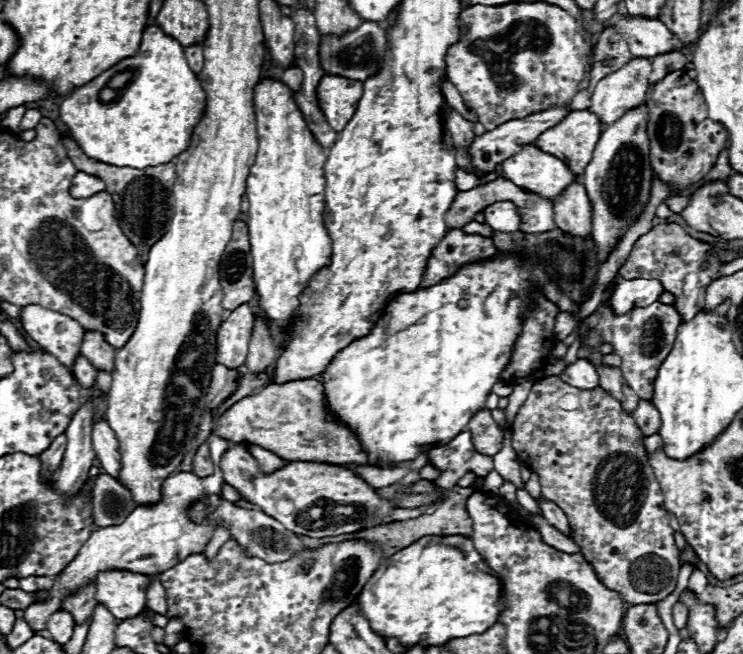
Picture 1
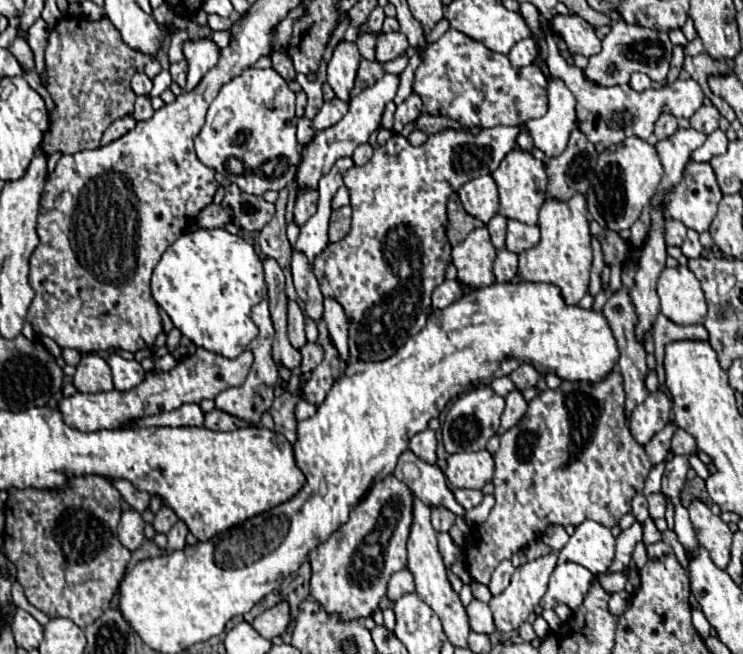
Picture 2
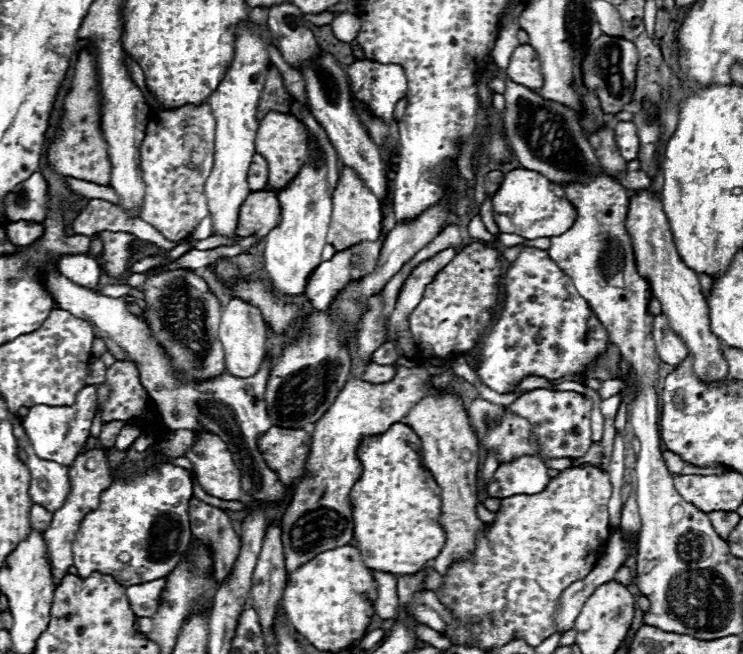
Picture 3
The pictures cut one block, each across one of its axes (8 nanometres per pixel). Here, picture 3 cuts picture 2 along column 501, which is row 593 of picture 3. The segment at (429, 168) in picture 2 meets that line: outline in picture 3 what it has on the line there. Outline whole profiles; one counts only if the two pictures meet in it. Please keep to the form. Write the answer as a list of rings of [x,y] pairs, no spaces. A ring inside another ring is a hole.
[[[160,578],[160,580],[154,580],[154,582],[146,582],[146,584],[128,586],[126,588],[126,598],[130,602],[132,612],[136,616],[152,618],[156,614],[156,610],[158,610],[164,586],[166,586],[166,578]]]

